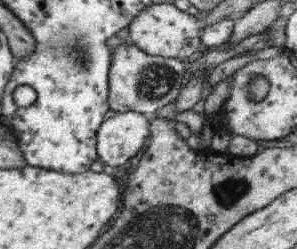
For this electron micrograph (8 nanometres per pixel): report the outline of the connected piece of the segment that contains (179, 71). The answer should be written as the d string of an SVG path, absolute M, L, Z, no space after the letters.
M126 40L125 43L113 48L111 71L109 72L111 109L117 113L136 111L153 121L160 108L168 106L180 96L182 88L188 84L192 75L187 71L187 63L180 59L165 59L149 55L140 50L132 40Z

